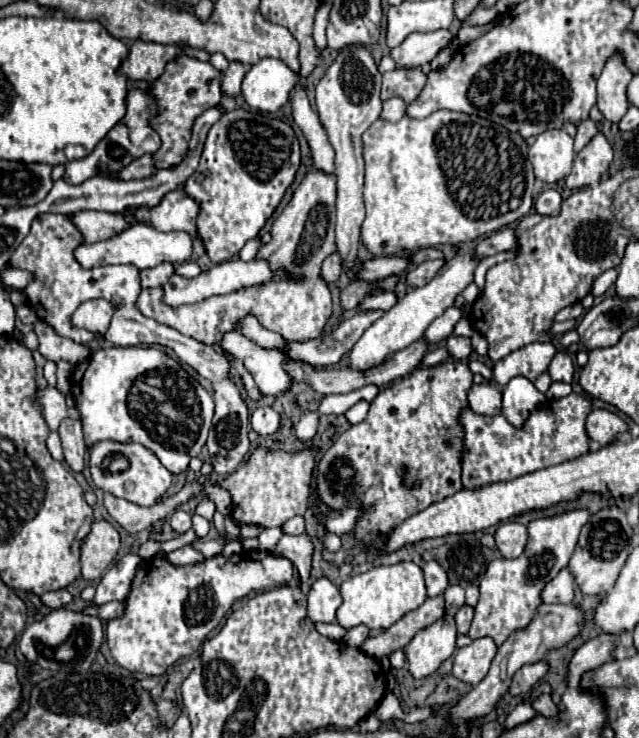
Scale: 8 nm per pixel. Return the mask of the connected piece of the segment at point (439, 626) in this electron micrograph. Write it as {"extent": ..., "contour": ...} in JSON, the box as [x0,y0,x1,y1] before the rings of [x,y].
{"extent":[405,612,455,678],"contour":[[[447,612],[431,626],[421,628],[405,648],[409,672],[415,678],[425,678],[433,674],[443,660],[451,658],[455,650],[455,638],[455,618]]]}

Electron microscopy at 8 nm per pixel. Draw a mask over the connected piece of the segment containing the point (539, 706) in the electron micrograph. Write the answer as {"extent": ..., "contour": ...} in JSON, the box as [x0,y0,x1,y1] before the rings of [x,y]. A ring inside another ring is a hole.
{"extent":[533,694,559,718],"contour":[[[541,694],[541,696],[533,702],[533,708],[535,708],[541,716],[545,716],[545,718],[553,718],[553,716],[557,716],[557,712],[559,712],[549,694]]]}

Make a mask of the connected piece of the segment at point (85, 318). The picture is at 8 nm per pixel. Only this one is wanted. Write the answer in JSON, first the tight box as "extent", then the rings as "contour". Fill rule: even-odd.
{"extent":[73,300,113,334],"contour":[[[89,300],[77,308],[73,314],[73,324],[97,334],[105,334],[113,316],[113,306],[105,300]]]}

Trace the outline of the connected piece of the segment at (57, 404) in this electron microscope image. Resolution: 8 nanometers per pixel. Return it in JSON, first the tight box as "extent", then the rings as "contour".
{"extent":[37,388,79,430],"contour":[[[45,388],[45,390],[37,390],[37,402],[43,408],[43,416],[50,429],[56,430],[58,418],[77,418],[79,420],[79,410],[77,406],[67,406],[65,404],[65,396],[61,396],[61,392],[57,392],[57,388]]]}

